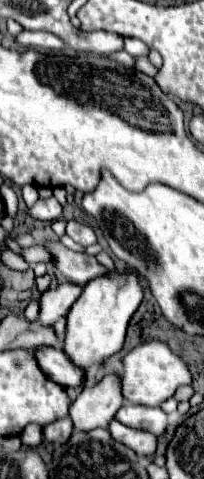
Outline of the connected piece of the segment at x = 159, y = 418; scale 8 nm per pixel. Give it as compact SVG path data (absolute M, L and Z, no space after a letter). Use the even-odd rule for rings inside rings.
M124 404L116 412L116 420L120 420L124 426L138 428L138 430L148 430L156 436L160 436L168 426L168 416L160 408L134 406L134 404Z

